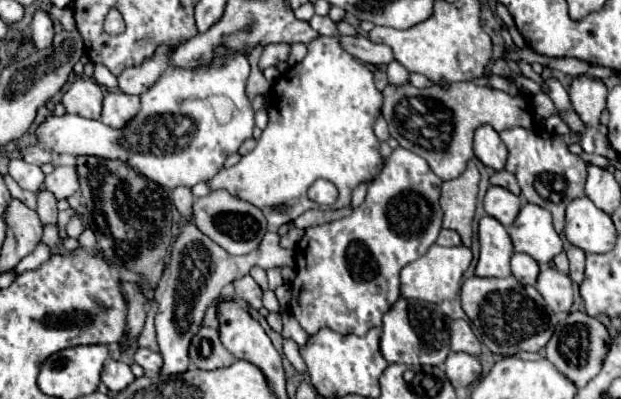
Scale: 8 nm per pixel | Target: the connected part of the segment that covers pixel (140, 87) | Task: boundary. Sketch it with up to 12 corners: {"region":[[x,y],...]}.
{"region":[[160,47],[144,65],[124,69],[120,91],[144,93],[162,75],[170,59]]}

